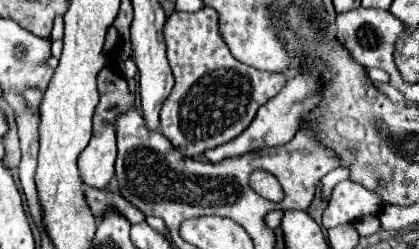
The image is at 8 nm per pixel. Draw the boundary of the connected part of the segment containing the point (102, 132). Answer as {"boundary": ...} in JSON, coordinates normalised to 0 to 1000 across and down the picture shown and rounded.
{"boundary":[[[255,261],[241,293],[236,293],[236,422],[227,438],[222,462],[222,550],[212,566],[212,582],[203,590],[203,606],[189,622],[189,695],[198,711],[198,727],[212,751],[227,759],[251,759],[260,743],[260,727],[274,703],[274,631],[279,631],[279,582],[274,582],[274,518],[270,518],[270,486],[274,462],[308,438],[322,414],[322,390],[308,373],[308,349],[298,333],[298,317],[289,309],[289,293],[279,285],[274,261]]]}

